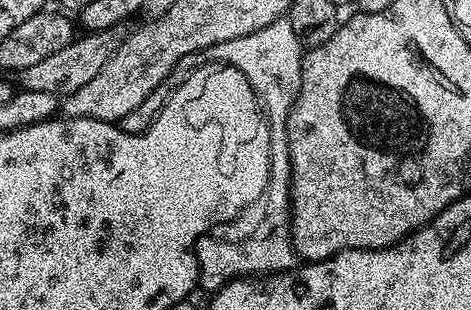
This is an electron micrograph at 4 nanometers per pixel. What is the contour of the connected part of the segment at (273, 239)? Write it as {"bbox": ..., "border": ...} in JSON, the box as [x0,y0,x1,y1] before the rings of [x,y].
{"bbox":[118,19,305,290],"border":[[[287,19],[275,21],[270,23],[270,27],[262,31],[254,31],[242,39],[234,39],[230,43],[218,43],[214,47],[203,49],[200,53],[186,55],[186,59],[182,59],[174,67],[174,71],[170,71],[168,78],[141,105],[134,111],[130,111],[130,115],[126,115],[118,123],[120,129],[127,133],[146,133],[152,126],[154,118],[160,113],[160,108],[170,99],[171,93],[191,75],[193,69],[204,65],[205,62],[223,63],[242,71],[256,93],[256,99],[260,102],[272,131],[270,175],[258,199],[254,199],[245,209],[241,209],[231,220],[221,224],[215,231],[203,233],[197,239],[194,248],[200,268],[198,285],[201,290],[221,289],[235,277],[286,273],[296,268],[298,264],[296,249],[292,245],[290,147],[285,140],[284,129],[288,126],[288,116],[302,87],[304,55],[305,50],[300,44],[298,35],[294,35],[294,27],[290,27]]]}

